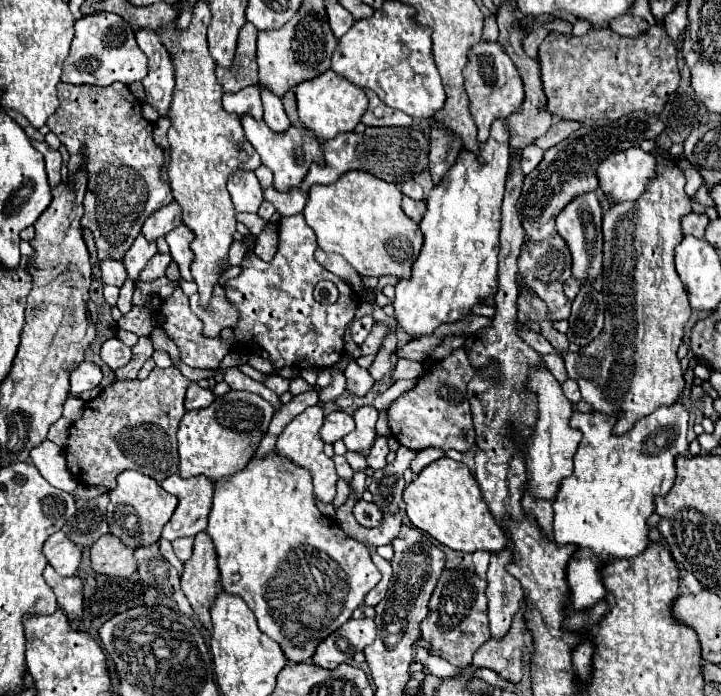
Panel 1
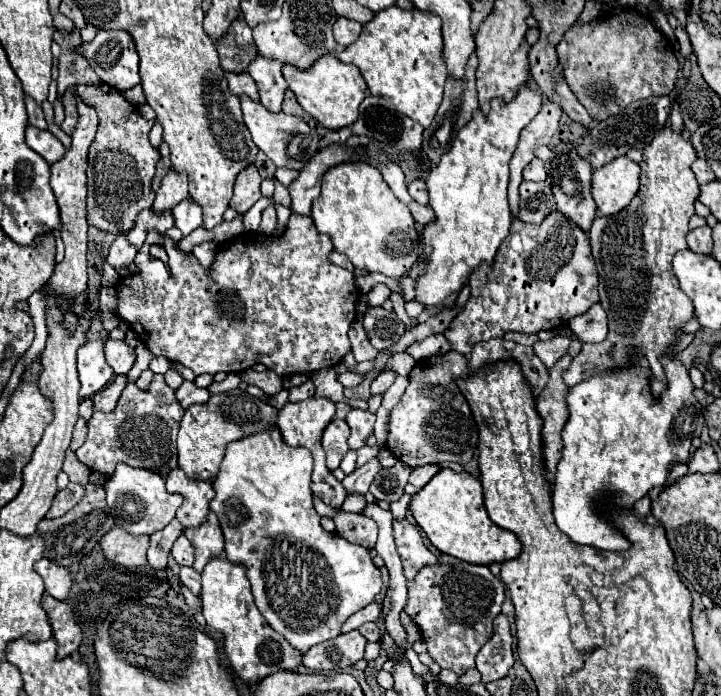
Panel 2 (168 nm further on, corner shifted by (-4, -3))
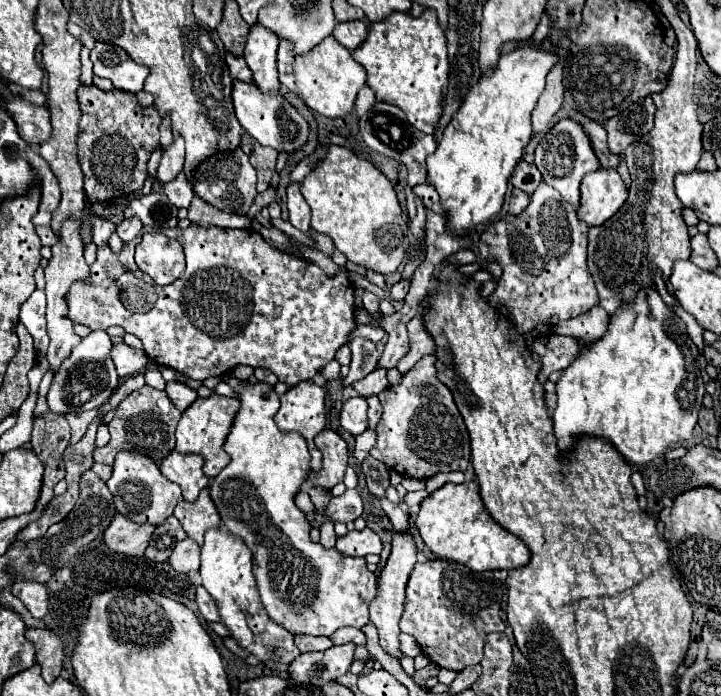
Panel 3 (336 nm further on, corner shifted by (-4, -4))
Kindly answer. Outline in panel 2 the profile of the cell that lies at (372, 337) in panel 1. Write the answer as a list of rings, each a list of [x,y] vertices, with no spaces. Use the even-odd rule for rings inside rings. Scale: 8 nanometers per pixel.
[[[383,308],[367,310],[365,320],[363,320],[363,328],[367,332],[371,346],[377,348],[379,352],[393,346],[407,330],[395,312],[387,312]]]

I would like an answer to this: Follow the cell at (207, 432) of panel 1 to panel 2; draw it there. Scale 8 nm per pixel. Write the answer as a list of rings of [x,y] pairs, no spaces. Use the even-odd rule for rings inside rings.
[[[239,388],[223,392],[219,396],[211,396],[205,404],[195,404],[187,408],[177,436],[179,468],[189,478],[213,480],[219,474],[227,444],[253,436],[261,430],[275,428],[275,416],[279,416],[279,408],[261,402],[259,398]]]

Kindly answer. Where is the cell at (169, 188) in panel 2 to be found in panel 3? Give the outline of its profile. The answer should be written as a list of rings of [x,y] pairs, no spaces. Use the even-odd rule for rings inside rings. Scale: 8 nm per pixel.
[[[175,137],[173,143],[169,147],[163,149],[163,157],[159,163],[159,183],[167,183],[171,179],[175,179],[175,175],[183,169],[183,161],[185,161],[185,147],[183,147],[183,137]]]

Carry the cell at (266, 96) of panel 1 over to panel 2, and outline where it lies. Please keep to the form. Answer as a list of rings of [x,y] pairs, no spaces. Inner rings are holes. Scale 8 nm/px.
[[[257,56],[255,62],[249,66],[249,74],[257,82],[261,104],[271,112],[281,112],[283,94],[287,90],[287,82],[281,74],[281,64],[275,60],[267,60],[263,56]]]

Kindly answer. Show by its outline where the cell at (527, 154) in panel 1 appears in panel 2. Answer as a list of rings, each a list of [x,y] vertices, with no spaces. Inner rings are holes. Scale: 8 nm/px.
[[[533,158],[525,170],[523,170],[523,178],[525,180],[545,180],[547,172],[545,172],[545,162],[541,158]]]

